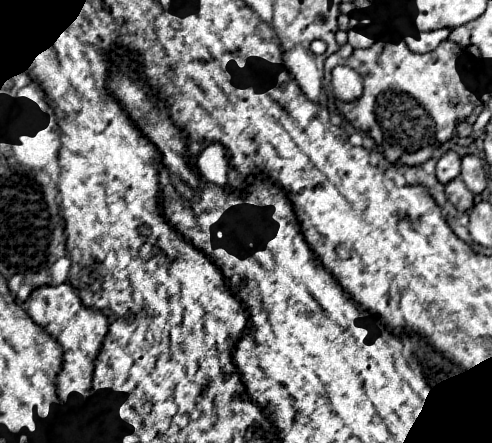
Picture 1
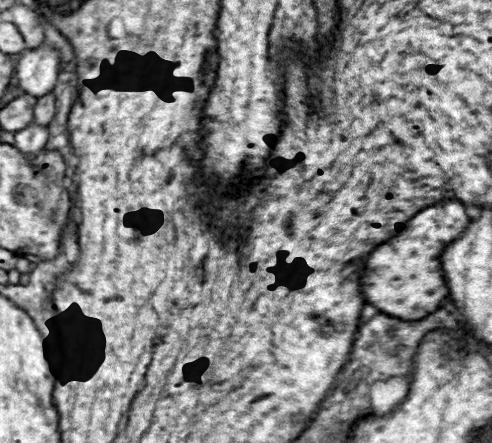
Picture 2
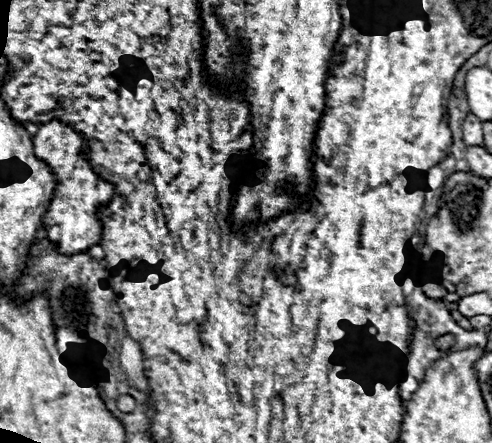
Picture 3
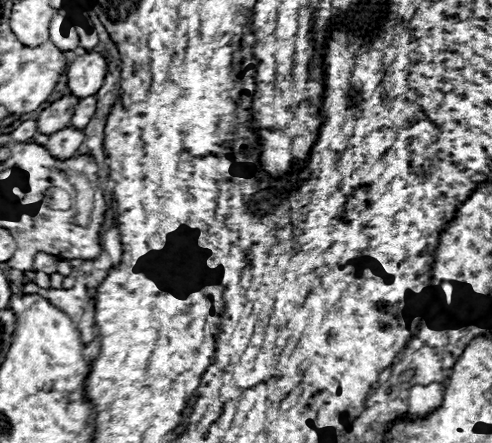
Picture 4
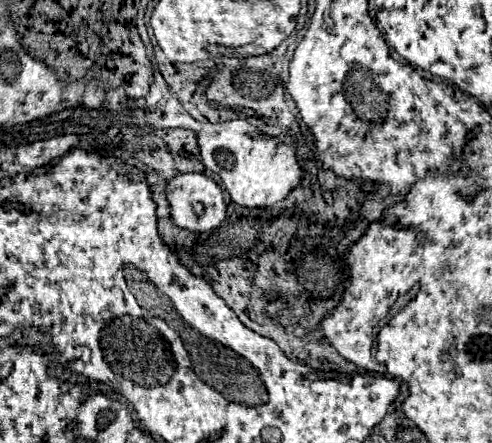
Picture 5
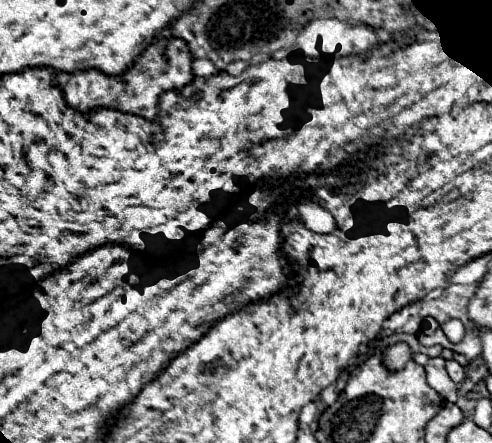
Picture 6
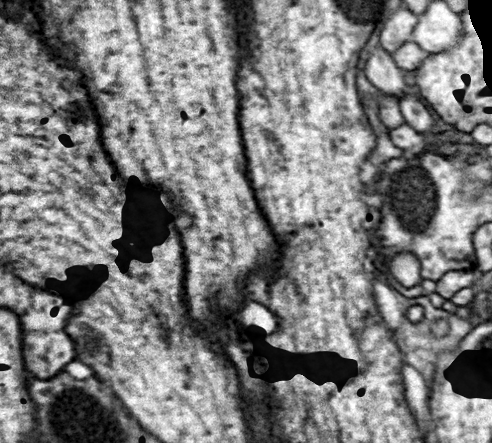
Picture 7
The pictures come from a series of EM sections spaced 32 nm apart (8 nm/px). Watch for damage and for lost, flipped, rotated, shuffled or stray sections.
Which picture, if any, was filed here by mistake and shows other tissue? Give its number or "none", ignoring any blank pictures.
5

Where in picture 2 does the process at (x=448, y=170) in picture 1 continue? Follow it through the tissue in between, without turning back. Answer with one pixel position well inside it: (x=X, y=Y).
(x=33, y=140)

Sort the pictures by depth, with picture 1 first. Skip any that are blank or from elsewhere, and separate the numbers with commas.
1, 7, 6, 3, 2, 4

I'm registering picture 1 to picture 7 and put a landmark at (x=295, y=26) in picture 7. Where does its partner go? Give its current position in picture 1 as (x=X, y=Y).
(x=464, y=320)

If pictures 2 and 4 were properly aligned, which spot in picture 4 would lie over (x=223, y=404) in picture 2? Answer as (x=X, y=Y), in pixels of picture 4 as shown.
(x=287, y=400)

